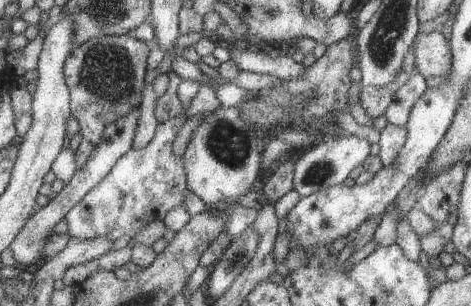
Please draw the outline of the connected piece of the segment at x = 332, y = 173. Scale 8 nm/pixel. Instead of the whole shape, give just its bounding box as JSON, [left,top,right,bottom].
[292,133,371,197]

